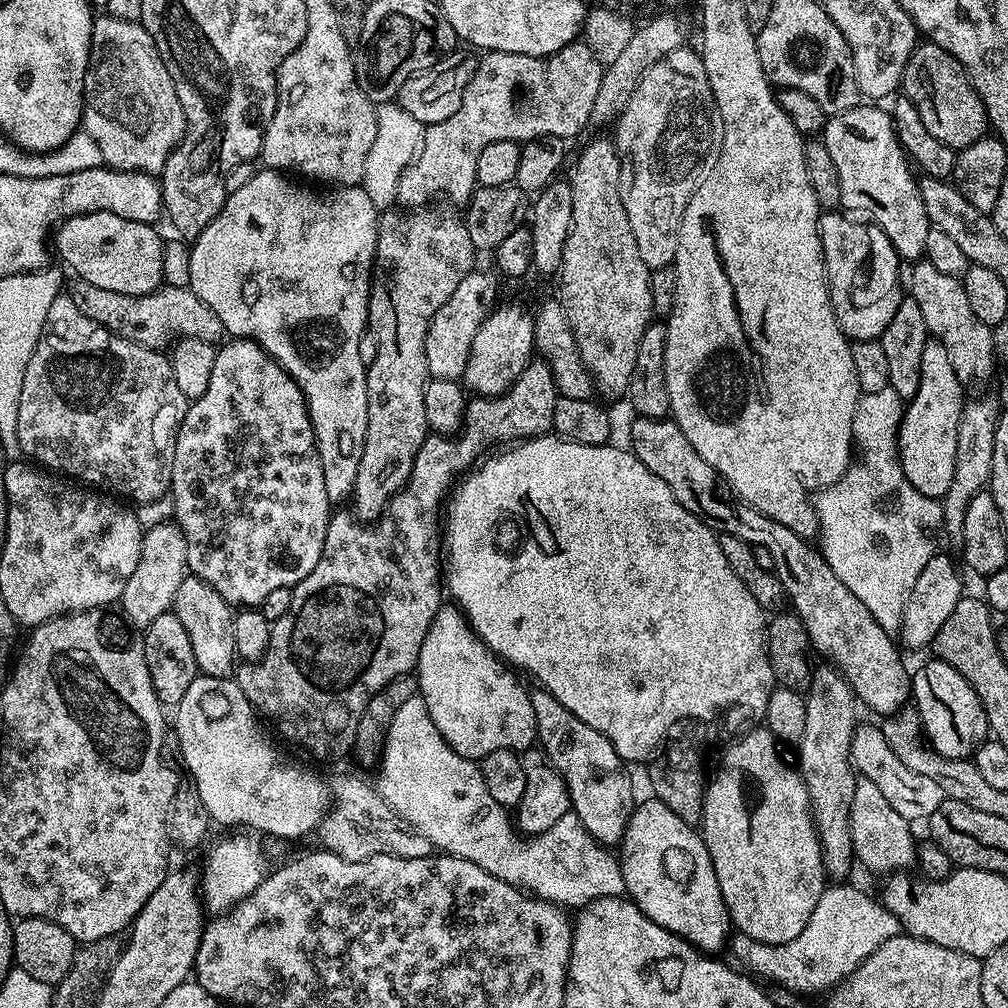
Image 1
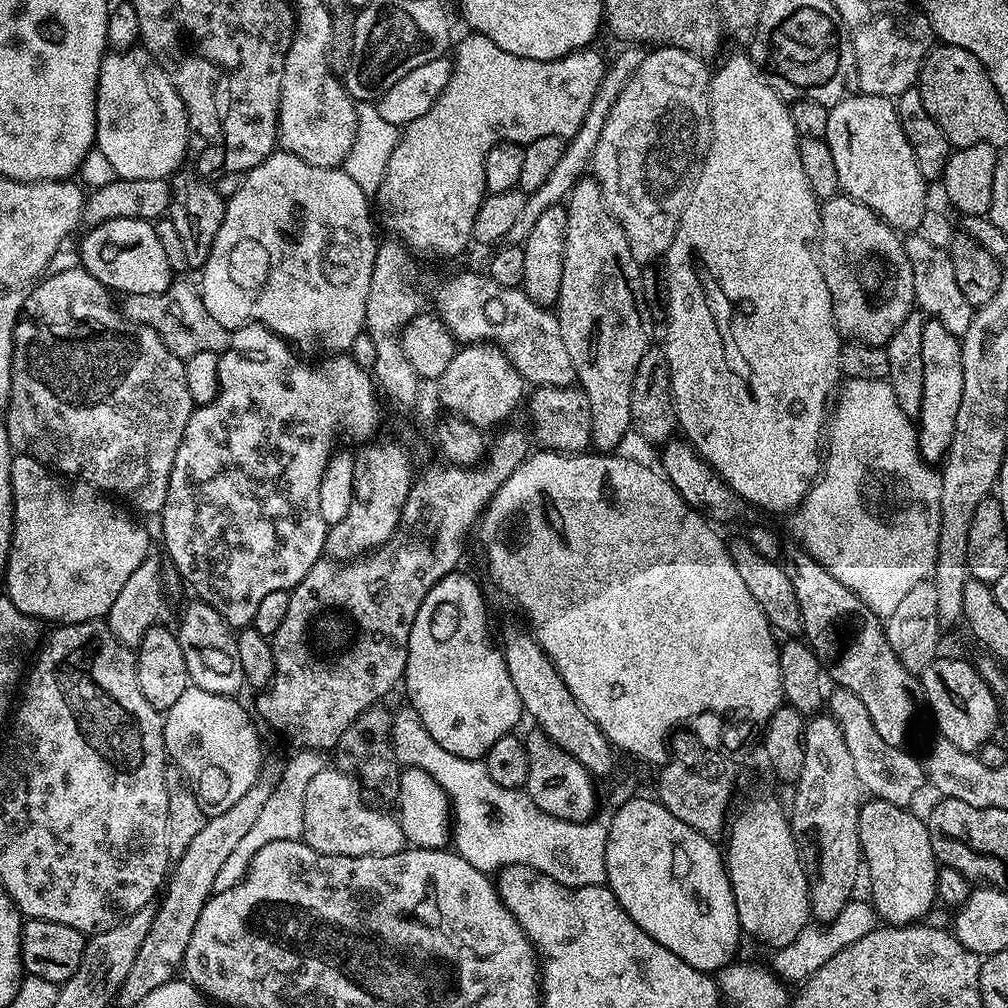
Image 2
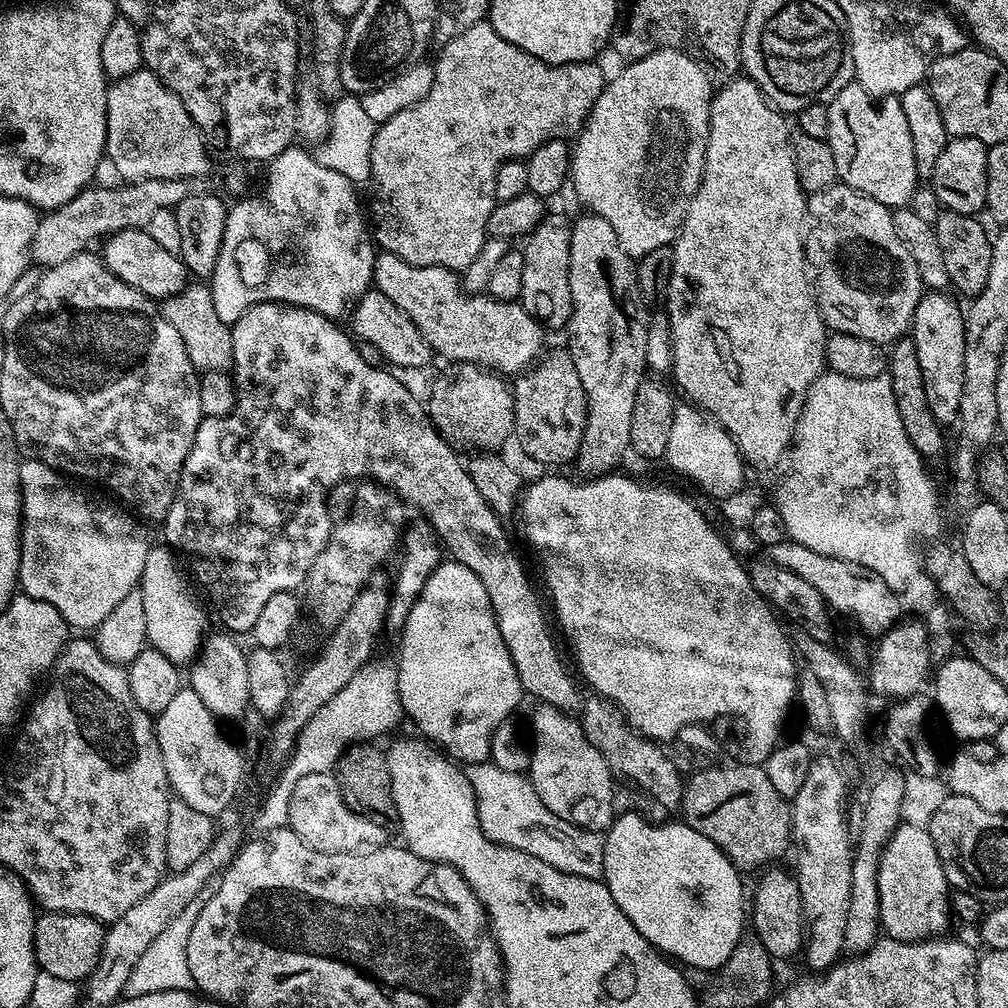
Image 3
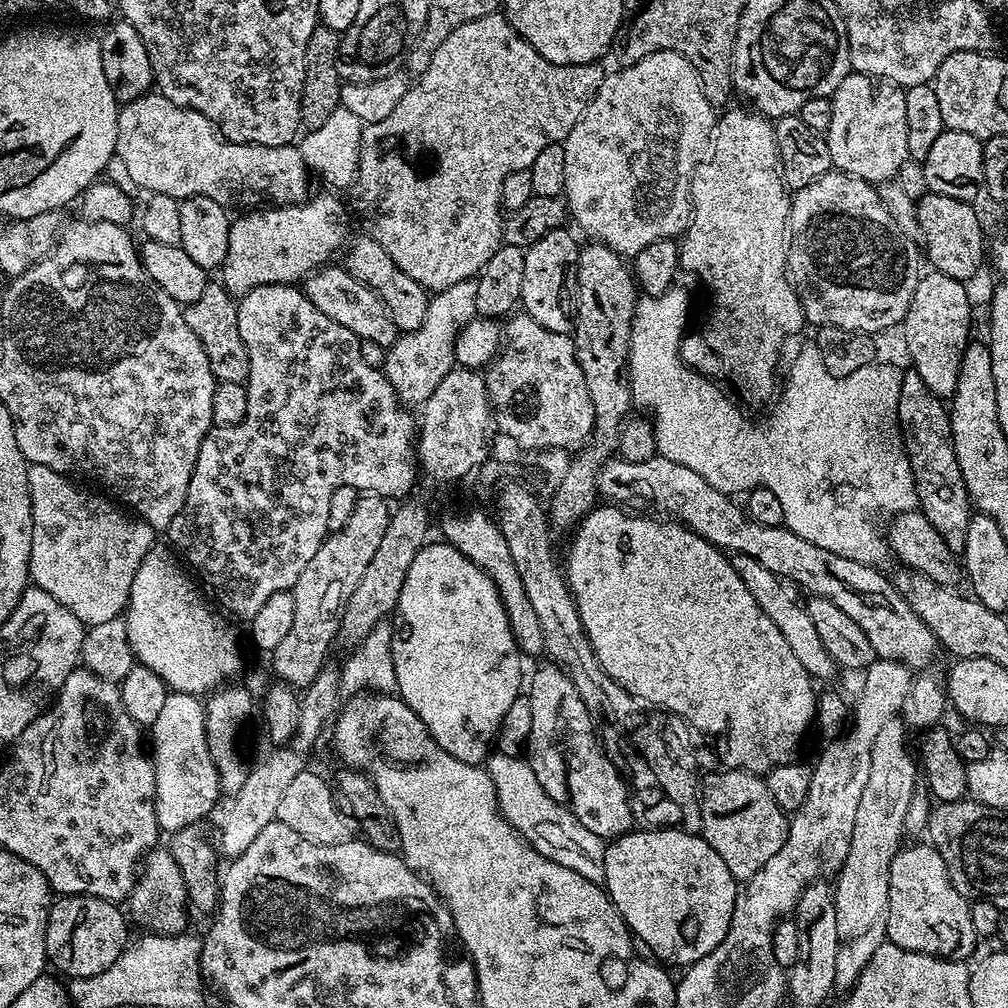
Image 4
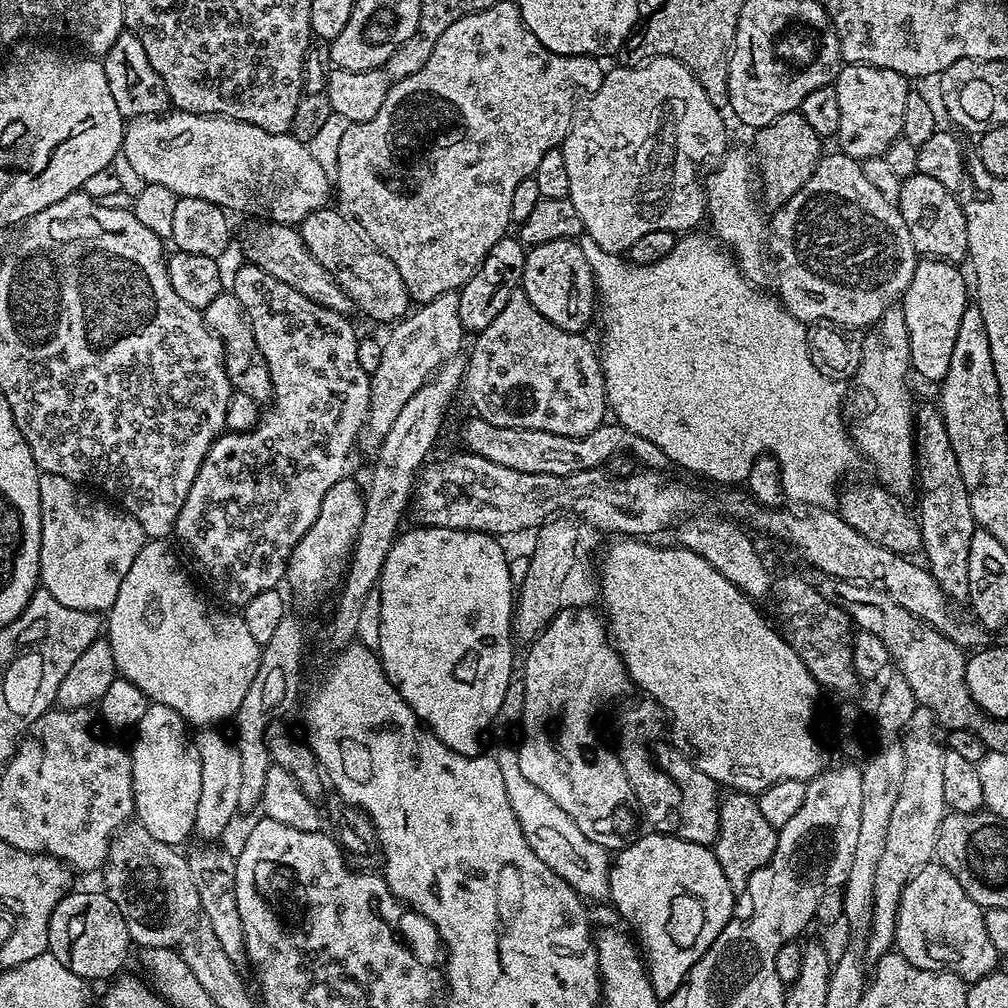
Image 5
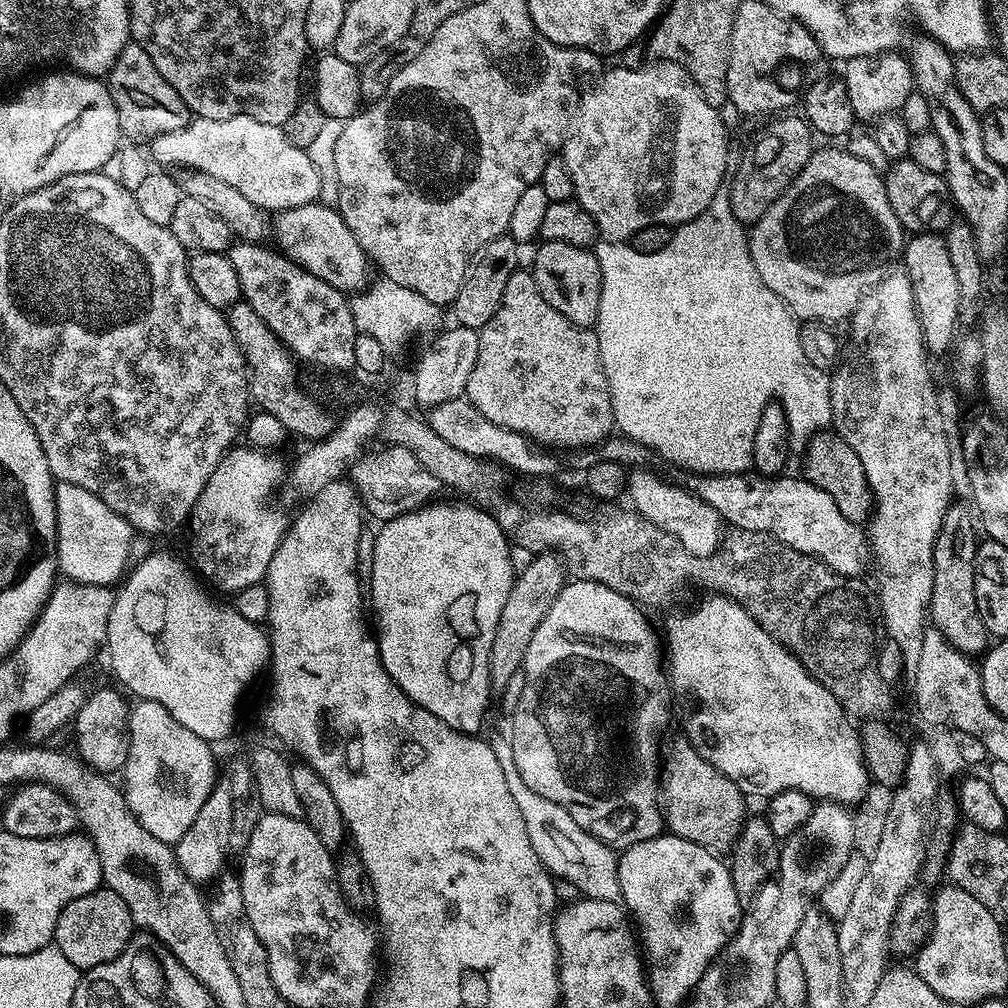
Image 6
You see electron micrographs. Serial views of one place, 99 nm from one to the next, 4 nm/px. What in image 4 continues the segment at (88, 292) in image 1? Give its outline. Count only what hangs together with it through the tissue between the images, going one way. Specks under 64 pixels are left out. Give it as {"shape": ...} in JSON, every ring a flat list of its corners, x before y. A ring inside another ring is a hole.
{"shape":[[210,282,206,290,202,290,202,298,184,308,184,317,186,326,190,326,194,334,198,334,198,342,202,342,206,358,210,358,210,370,217,381,244,384,250,370,250,358,246,354,242,334,238,334,236,306,237,301,224,289,223,283]]}

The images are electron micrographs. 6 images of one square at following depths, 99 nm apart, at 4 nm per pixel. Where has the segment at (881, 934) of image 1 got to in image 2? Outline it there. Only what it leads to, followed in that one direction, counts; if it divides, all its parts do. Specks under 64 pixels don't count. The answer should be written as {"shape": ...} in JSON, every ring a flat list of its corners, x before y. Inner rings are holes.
{"shape":[[853,898,838,914,838,918,830,922,810,922,804,927,802,934,794,938,794,942,775,949,771,953,770,967,781,980,789,985,799,985,809,980,818,970,822,970,822,966,826,966,826,962,830,962,830,958,838,954,838,950,846,950,846,946,850,946,850,942,858,942,858,938,866,938,866,934,870,934,877,926,876,909,871,903,867,899]]}

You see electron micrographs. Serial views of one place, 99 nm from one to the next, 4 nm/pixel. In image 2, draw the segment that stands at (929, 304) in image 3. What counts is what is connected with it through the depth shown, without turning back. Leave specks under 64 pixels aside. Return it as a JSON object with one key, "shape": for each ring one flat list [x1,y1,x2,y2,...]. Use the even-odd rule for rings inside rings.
{"shape":[[925,319,922,330,922,406,916,441,920,444,920,457,926,462,943,461,950,446,950,438,954,438,954,418,958,418,958,406,962,403,960,342,961,337,950,334,942,322]]}

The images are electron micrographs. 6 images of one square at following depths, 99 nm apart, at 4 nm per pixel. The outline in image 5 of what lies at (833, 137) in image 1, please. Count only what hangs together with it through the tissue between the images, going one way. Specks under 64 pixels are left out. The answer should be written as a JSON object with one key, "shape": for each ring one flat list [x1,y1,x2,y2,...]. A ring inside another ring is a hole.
{"shape":[[844,64,834,81,840,110,840,129,835,134,835,139,840,140,839,151,861,162,883,156,887,148,901,137,902,114,906,111,910,91,908,84,909,77,882,66]]}

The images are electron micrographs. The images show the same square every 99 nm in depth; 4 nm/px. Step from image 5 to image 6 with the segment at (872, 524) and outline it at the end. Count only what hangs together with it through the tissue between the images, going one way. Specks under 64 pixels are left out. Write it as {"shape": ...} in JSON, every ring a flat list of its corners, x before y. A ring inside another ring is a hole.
{"shape":[[832,430,817,432,811,436,808,443,803,445,802,452,804,452,803,479,818,486,818,490,826,490,826,494,834,498,838,510,842,510,842,515,850,518,850,522,863,525,869,519,874,501,862,470,862,462,858,462,858,454,854,454,848,443]]}

